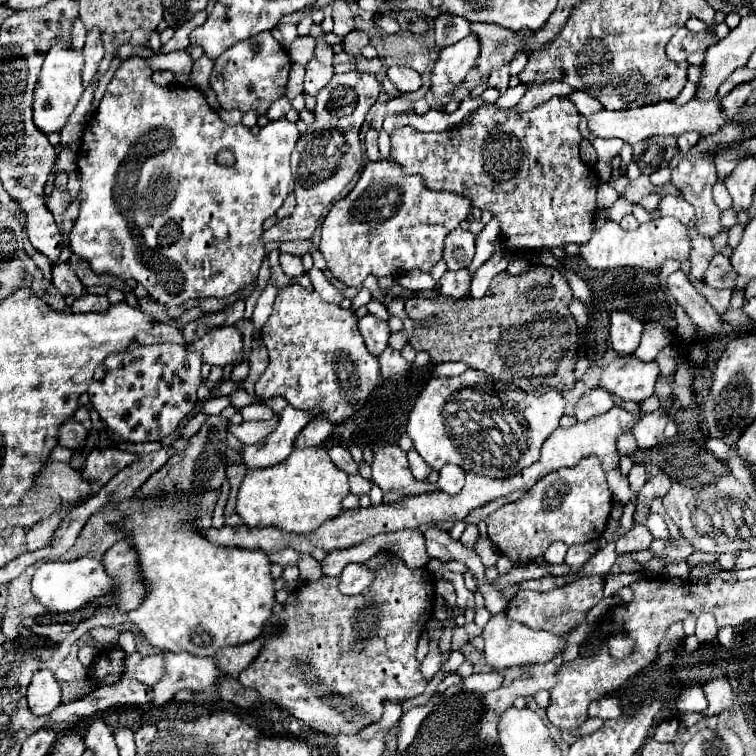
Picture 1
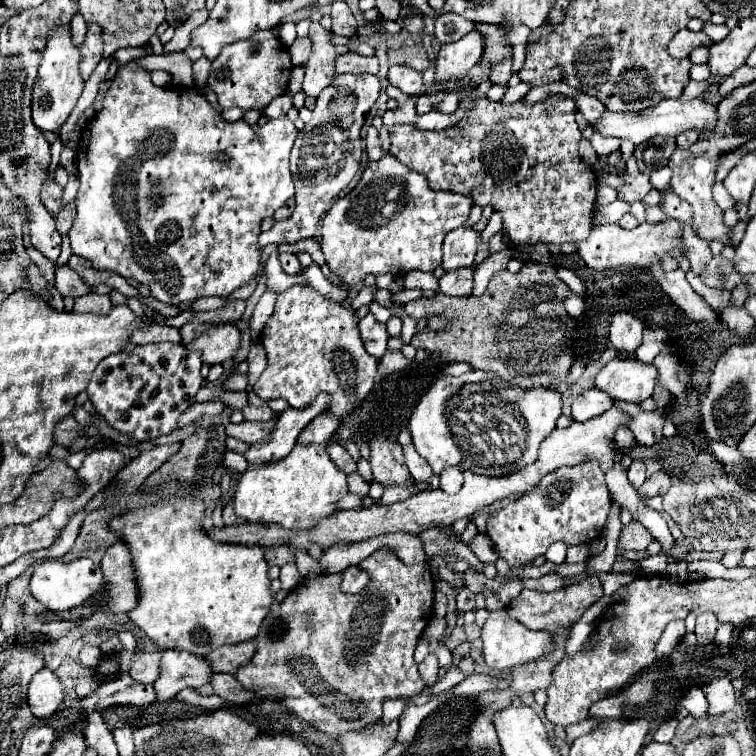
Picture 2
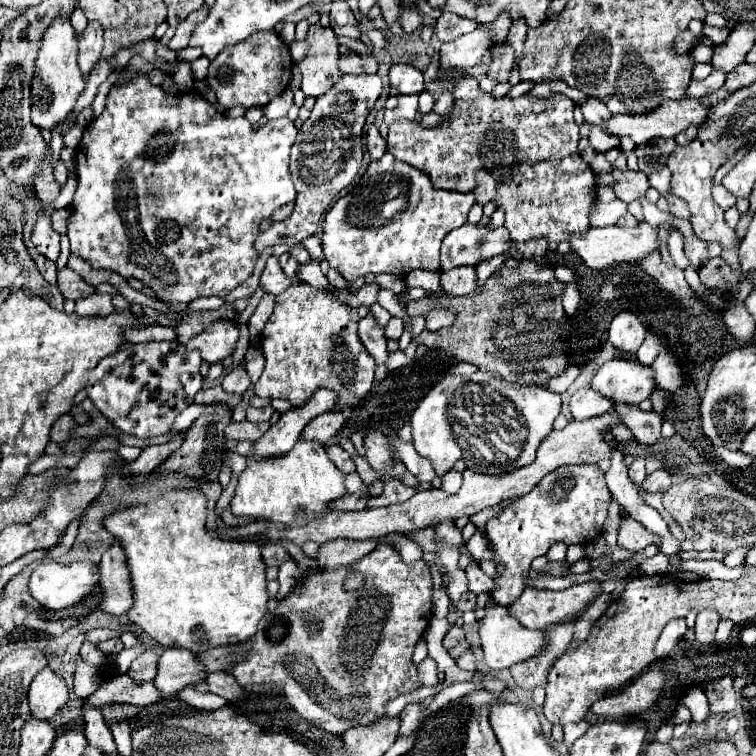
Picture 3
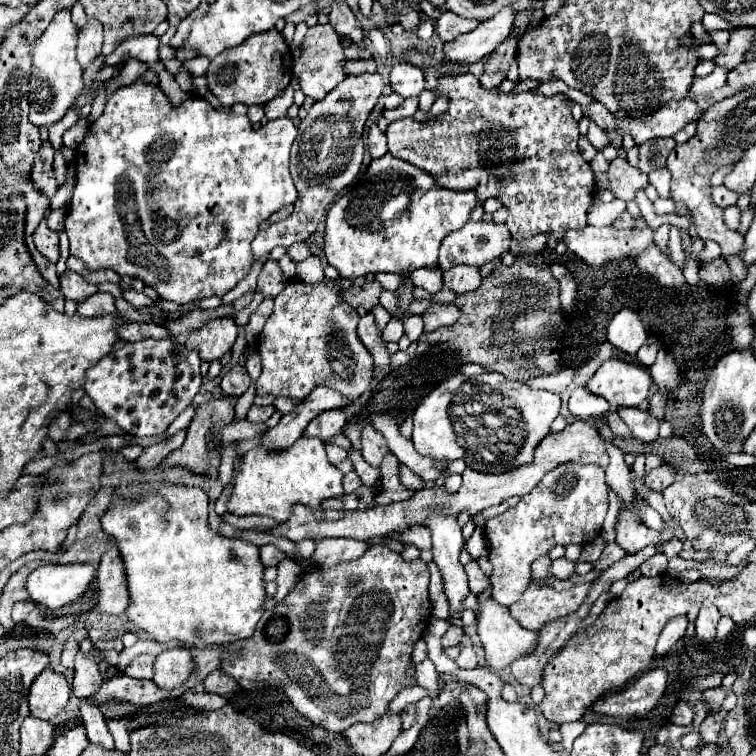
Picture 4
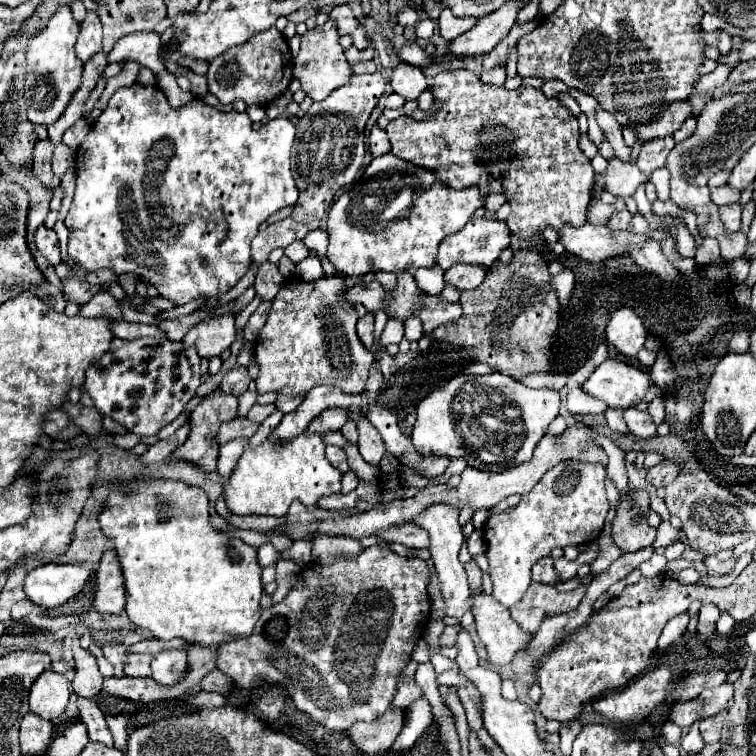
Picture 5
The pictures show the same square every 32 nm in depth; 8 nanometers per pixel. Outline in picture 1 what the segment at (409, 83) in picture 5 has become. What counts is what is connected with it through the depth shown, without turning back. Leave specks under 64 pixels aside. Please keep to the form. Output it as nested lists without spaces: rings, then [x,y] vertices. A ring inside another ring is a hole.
[[[390,66],[388,68],[388,78],[390,82],[402,92],[402,94],[410,94],[420,90],[422,86],[422,78],[416,70],[406,68],[406,66]]]

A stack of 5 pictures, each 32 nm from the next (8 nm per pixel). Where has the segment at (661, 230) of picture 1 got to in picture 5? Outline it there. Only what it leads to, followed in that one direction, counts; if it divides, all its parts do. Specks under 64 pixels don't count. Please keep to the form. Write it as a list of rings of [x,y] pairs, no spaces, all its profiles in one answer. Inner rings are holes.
[[[586,222],[580,228],[572,224],[564,224],[558,230],[558,242],[566,248],[566,252],[576,254],[588,262],[600,262],[604,258],[612,258],[618,254],[626,254],[628,246],[640,246],[648,236],[616,230],[612,232],[606,226]]]

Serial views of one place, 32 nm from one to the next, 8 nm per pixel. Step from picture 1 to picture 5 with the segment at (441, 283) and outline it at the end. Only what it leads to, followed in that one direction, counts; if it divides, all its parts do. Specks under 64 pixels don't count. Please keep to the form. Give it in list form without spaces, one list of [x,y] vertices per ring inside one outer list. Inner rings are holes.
[[[454,264],[450,270],[446,270],[444,280],[458,290],[474,290],[478,288],[486,278],[486,266],[480,264]]]

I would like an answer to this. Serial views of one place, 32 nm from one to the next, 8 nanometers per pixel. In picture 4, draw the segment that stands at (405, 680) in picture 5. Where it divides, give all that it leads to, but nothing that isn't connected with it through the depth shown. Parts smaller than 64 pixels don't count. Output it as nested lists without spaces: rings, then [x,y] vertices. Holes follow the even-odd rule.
[[[418,684],[404,686],[404,688],[398,692],[398,696],[390,702],[388,710],[390,710],[390,712],[402,712],[408,704],[418,702],[418,700],[422,700],[424,696],[426,696],[426,690],[424,690],[424,688],[420,688]]]

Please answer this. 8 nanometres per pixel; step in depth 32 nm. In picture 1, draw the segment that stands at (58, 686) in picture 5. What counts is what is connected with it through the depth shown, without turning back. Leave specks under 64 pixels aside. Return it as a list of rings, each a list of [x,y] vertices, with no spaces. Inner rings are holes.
[[[38,670],[32,676],[32,682],[28,686],[28,706],[32,714],[46,716],[54,712],[62,702],[62,690],[58,680],[50,670]]]

